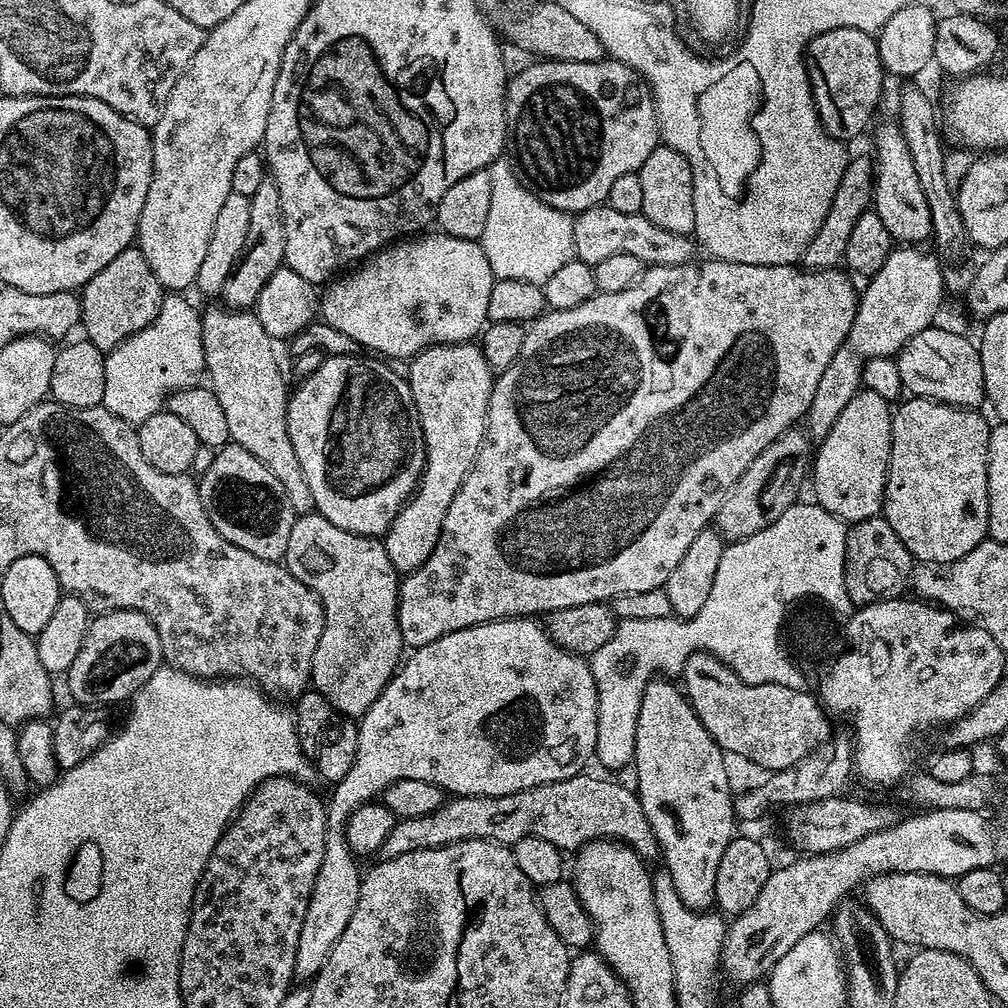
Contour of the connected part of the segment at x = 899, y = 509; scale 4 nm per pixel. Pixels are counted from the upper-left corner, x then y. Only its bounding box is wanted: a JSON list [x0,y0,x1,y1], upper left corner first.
[882,396,990,562]

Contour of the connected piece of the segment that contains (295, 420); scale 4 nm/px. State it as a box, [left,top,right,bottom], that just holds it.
[288,356,424,538]

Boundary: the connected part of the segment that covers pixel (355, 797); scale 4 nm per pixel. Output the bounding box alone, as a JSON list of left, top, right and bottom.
[296,618,598,978]

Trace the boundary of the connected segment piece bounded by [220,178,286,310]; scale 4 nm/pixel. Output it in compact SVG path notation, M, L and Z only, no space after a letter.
M265 178L262 186L258 186L258 190L254 190L254 194L248 197L248 201L250 226L246 229L244 249L220 291L223 303L236 310L248 310L255 305L258 294L262 294L262 286L266 286L266 282L270 282L273 274L284 264L286 250L286 226L276 183L271 178Z

